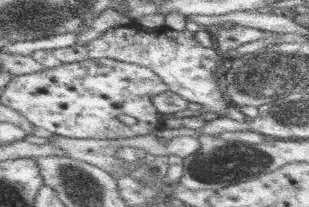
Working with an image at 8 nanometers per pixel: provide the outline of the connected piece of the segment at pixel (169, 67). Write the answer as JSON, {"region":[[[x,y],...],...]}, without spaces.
{"region":[[[136,24],[110,28],[88,41],[86,44],[73,43],[72,46],[57,49],[40,49],[30,54],[36,64],[44,68],[59,67],[73,62],[82,62],[107,57],[113,61],[138,65],[150,69],[172,91],[191,105],[206,109],[207,117],[218,117],[231,103],[221,87],[216,85],[215,76],[220,55],[215,46],[203,47],[194,39],[194,33],[178,28],[170,30],[165,26],[156,29]]]}

